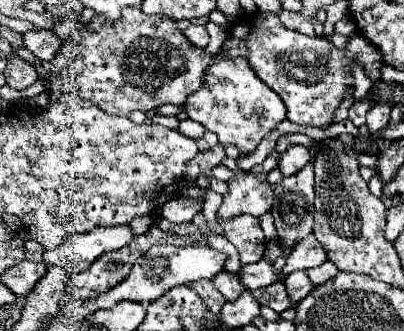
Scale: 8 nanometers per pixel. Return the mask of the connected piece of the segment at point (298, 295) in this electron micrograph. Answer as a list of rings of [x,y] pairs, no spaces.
[[[293,271],[293,273],[289,273],[283,283],[285,283],[287,295],[289,295],[289,299],[293,303],[303,301],[311,293],[311,289],[313,289],[313,285],[311,285],[311,281],[309,281],[309,277],[307,277],[305,271]]]

